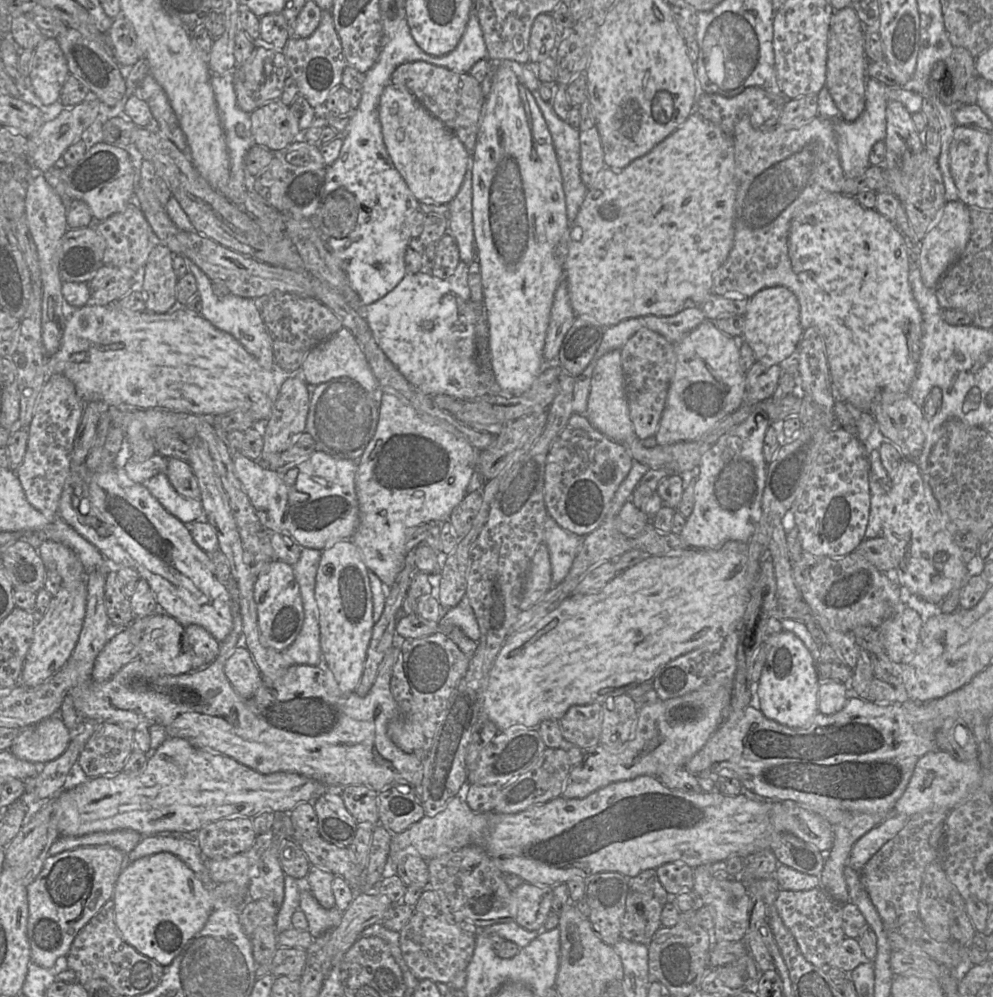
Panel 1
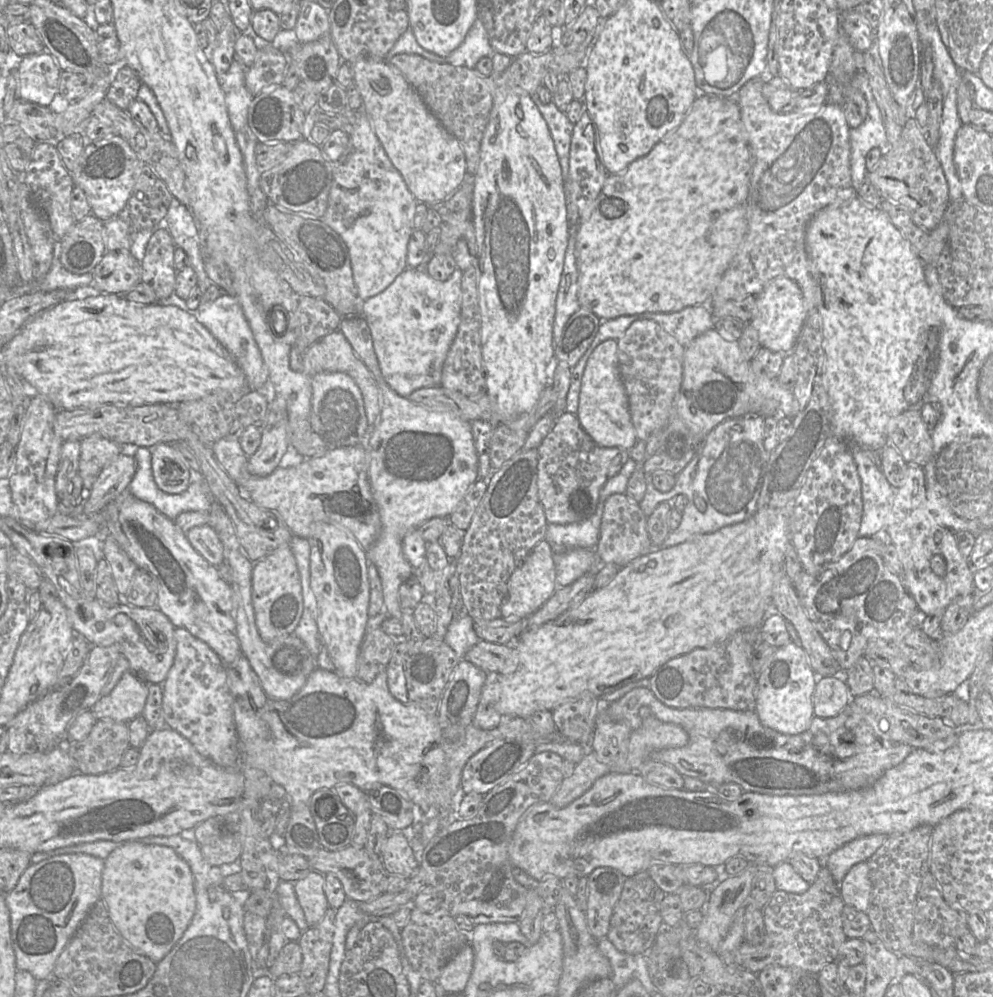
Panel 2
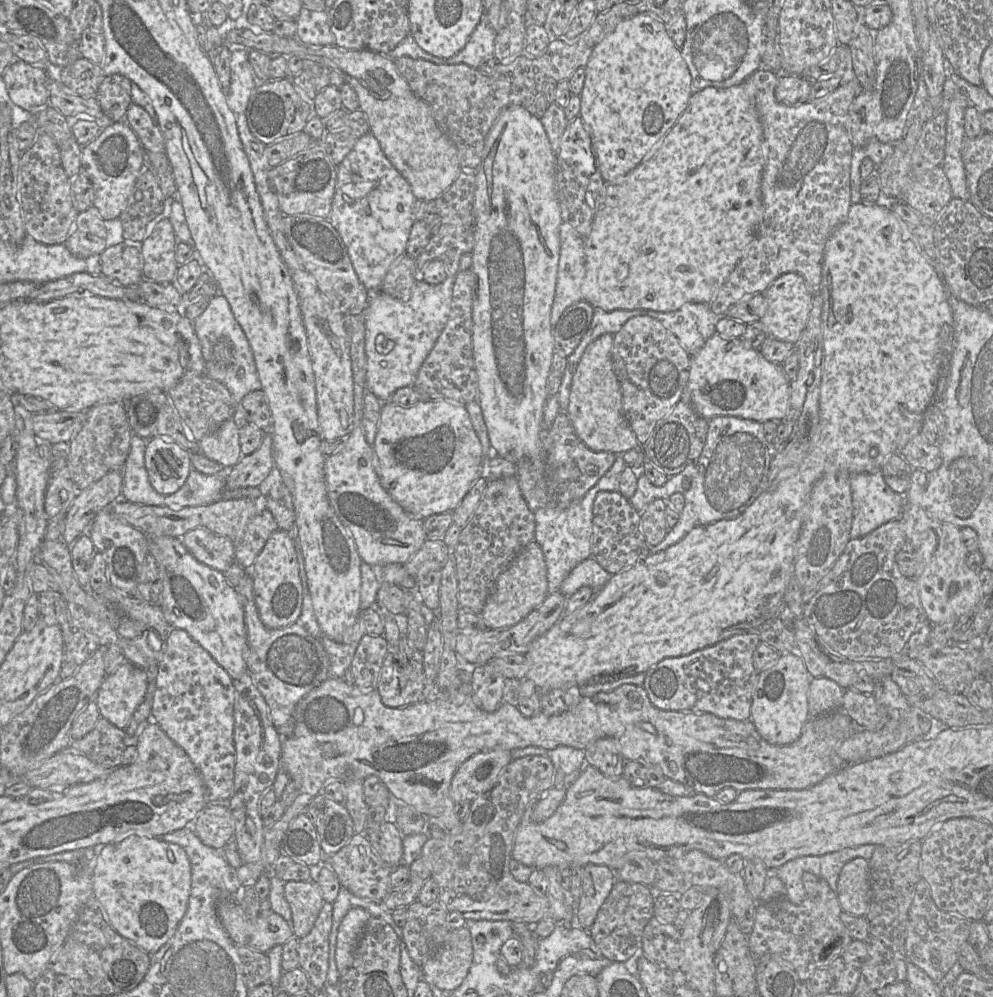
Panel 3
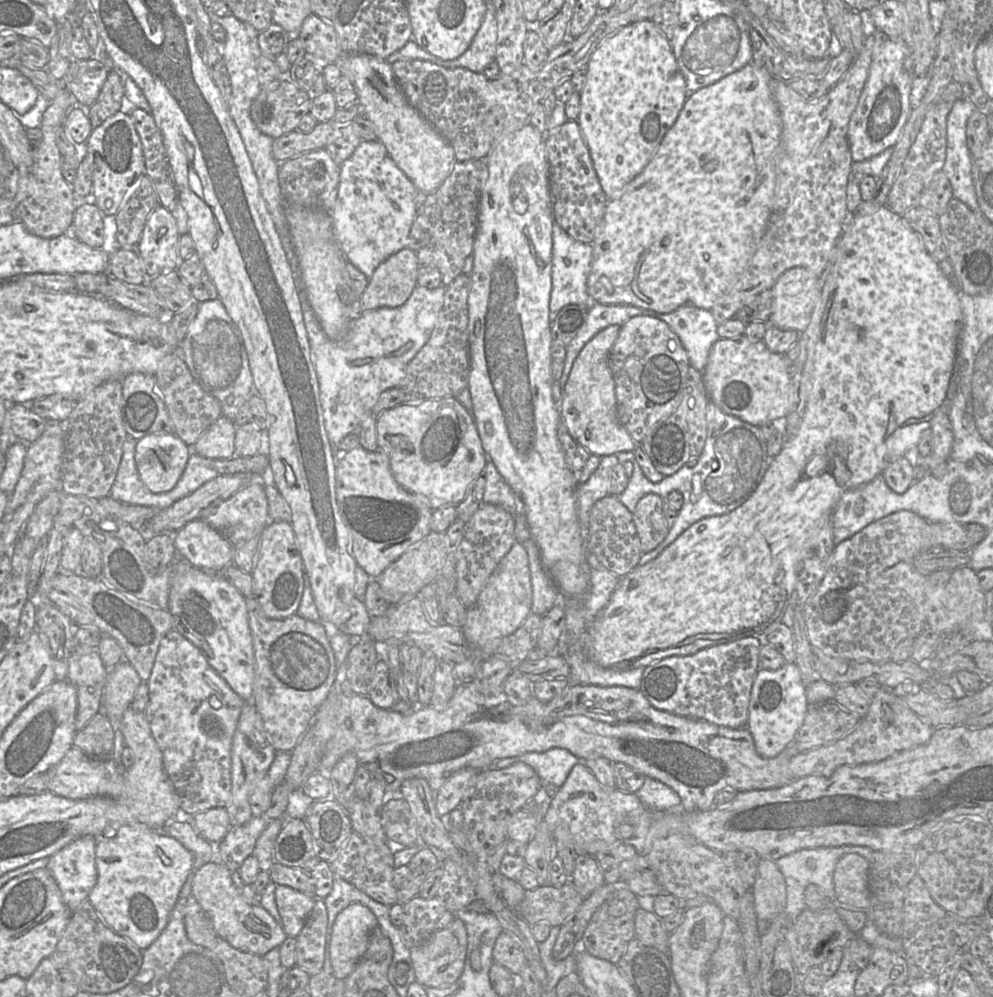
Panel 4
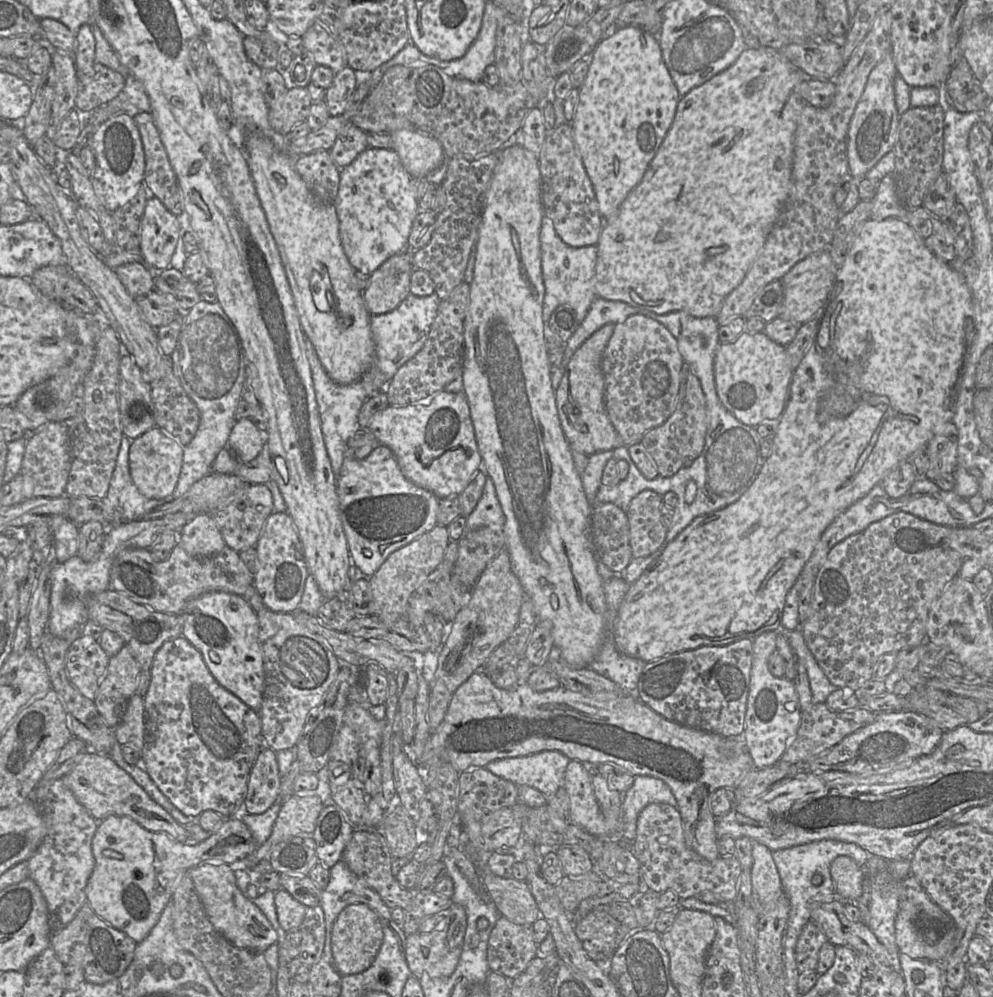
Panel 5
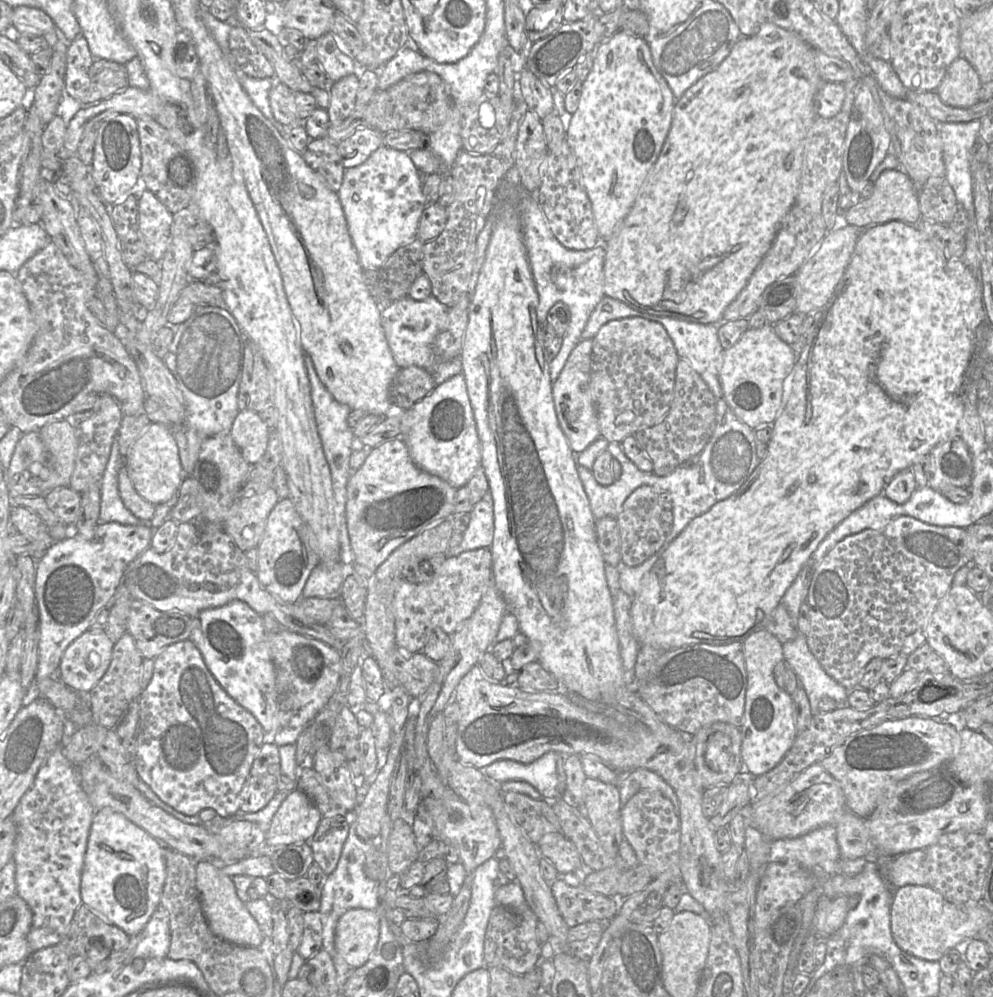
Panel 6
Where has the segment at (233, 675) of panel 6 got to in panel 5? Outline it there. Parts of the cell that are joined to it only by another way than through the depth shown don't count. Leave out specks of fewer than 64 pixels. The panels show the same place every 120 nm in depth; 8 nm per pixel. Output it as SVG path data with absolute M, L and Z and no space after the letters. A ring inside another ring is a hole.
M207 592L189 600L179 617L182 636L201 653L215 680L258 713L263 699L264 668L257 614L250 604L233 593Z

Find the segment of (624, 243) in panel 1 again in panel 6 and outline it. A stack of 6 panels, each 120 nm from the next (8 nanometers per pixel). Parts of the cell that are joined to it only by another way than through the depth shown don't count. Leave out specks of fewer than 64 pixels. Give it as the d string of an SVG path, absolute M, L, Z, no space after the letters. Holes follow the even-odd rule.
M780 28L776 36L769 36L767 38L762 38L759 35L752 37L741 37L731 49L729 55L721 62L721 64L699 79L694 85L692 85L684 95L676 101L674 107L674 118L672 120L672 126L668 137L665 141L663 149L660 153L658 161L656 162L653 170L647 177L644 182L644 185L640 191L640 194L637 198L637 201L630 212L630 214L625 219L623 225L618 230L618 232L609 240L602 241L602 244L606 248L606 256L604 262L604 294L605 296L618 299L628 305L630 308L635 309L640 312L646 312L651 315L671 317L678 320L701 323L701 324L715 324L719 325L721 322L726 322L723 320L723 314L725 309L736 299L740 291L746 285L751 274L759 264L761 258L763 257L765 251L773 242L776 237L781 225L788 215L793 203L794 198L796 197L797 188L799 186L799 181L803 175L803 160L804 153L806 151L806 137L809 130L809 127L814 120L815 111L814 111L814 95L817 92L822 80L818 74L818 70L814 61L814 50L811 45L806 43L801 37L797 34Z

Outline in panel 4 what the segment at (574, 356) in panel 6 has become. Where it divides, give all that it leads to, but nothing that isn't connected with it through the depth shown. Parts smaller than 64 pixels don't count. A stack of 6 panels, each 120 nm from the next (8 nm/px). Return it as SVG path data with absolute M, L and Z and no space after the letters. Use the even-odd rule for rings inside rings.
M610 325L586 343L573 363L559 405L560 418L571 437L590 453L600 457L623 451L633 452L640 445L632 439L618 418L615 383L608 366L609 353L619 331L619 325Z

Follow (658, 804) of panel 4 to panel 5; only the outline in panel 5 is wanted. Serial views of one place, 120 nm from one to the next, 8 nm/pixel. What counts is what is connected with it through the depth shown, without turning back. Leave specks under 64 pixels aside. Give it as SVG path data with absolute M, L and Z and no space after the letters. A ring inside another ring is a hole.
M635 776L633 785L622 794L620 837L632 843L639 813L651 803L666 803L677 808L677 801L667 784L651 776Z

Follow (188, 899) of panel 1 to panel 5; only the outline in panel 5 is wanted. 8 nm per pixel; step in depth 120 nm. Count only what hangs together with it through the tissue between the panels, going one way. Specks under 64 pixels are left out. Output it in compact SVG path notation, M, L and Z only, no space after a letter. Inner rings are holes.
M241 815L225 818L216 831L199 843L181 843L166 833L149 831L128 816L109 816L98 822L92 839L95 866L86 886L87 903L106 923L140 943L157 924L184 874L202 863L233 864L250 856L257 847Z

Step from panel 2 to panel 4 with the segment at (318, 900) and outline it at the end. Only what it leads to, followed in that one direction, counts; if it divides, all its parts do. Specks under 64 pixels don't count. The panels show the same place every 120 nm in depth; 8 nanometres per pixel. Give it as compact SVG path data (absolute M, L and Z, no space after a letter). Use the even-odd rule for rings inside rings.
M276 886L276 905L282 918L282 928L287 937L297 938L316 899L315 896L307 895L288 886Z

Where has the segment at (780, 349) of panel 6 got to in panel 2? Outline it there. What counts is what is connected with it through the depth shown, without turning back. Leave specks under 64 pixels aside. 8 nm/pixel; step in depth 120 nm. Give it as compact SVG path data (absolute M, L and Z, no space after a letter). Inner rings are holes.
M713 327L685 348L683 380L672 417L682 419L699 442L703 442L713 428L727 419L746 414L794 418L798 411L799 404L792 390L781 385L777 378L756 373L751 361L742 354L738 340L724 338Z

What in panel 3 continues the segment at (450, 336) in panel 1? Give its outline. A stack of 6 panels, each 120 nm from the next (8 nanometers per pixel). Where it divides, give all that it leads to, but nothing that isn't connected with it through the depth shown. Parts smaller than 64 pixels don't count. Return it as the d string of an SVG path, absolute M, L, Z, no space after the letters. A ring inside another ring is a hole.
M417 277L411 298L407 302L401 302L380 291L371 292L365 319L366 387L367 391L373 393L380 401L389 401L392 394L399 388L413 386L422 363L448 321L454 281L455 277L447 277L442 283L431 285ZM380 334L394 342L393 349L387 354L380 354L376 349L376 338Z

